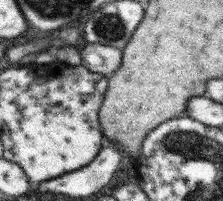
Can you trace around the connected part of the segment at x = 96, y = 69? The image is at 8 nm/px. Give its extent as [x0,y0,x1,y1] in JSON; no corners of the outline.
[77,42,121,77]

